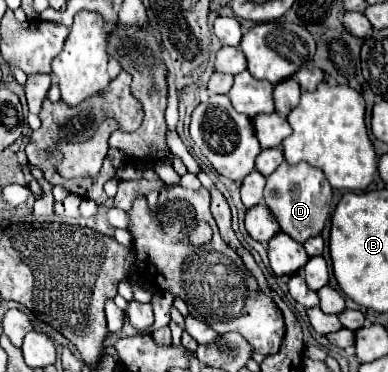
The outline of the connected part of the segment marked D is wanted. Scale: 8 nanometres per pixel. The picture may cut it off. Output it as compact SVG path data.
M283 162L269 178L265 186L265 204L277 218L281 230L289 234L297 242L305 242L311 236L321 234L325 228L325 222L331 214L331 202L333 202L333 188L329 186L327 178L319 168L309 166L307 162L301 162L297 166L291 166Z

